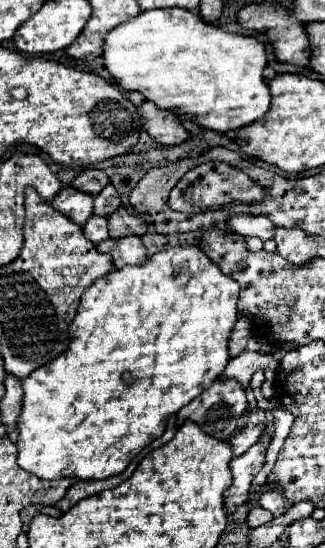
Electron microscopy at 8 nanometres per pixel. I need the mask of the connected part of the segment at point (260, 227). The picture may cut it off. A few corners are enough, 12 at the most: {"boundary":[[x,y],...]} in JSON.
{"boundary":[[231,214],[227,228],[261,240],[273,238],[267,216]]}

